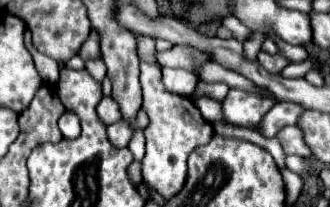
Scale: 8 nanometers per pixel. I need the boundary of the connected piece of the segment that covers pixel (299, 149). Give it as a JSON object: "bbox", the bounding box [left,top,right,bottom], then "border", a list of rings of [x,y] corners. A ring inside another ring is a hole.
{"bbox":[276,126,312,158],"border":[[[286,126],[284,130],[280,130],[280,134],[276,134],[276,138],[280,140],[286,154],[296,154],[296,156],[302,156],[302,158],[312,156],[308,144],[304,142],[302,130],[298,130],[296,126]]]}

